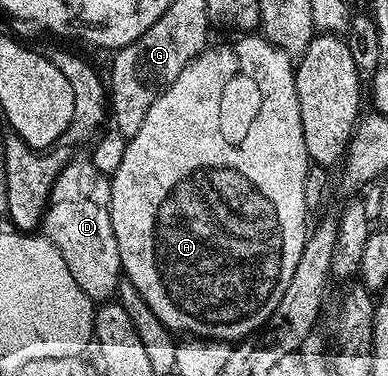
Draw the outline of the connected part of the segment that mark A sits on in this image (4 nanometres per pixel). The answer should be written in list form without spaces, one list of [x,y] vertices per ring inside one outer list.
[[[245,33],[237,37],[234,43],[221,43],[218,47],[213,46],[206,46],[201,54],[189,62],[187,69],[183,69],[183,73],[179,73],[179,77],[175,77],[175,81],[158,97],[155,105],[151,105],[151,109],[147,109],[147,117],[143,117],[143,126],[139,128],[139,133],[135,133],[126,142],[125,152],[123,153],[123,165],[119,165],[119,169],[111,176],[109,212],[111,213],[111,229],[115,229],[115,241],[119,245],[119,257],[121,258],[121,269],[124,278],[129,279],[131,285],[135,285],[135,289],[139,289],[139,297],[143,297],[143,301],[147,301],[147,305],[151,305],[151,313],[155,313],[155,317],[159,317],[159,321],[163,321],[165,328],[174,333],[185,331],[181,333],[189,337],[240,341],[246,335],[251,335],[254,331],[265,326],[265,322],[275,313],[283,293],[287,293],[287,285],[291,285],[291,277],[295,277],[295,265],[299,265],[299,253],[303,253],[303,245],[307,238],[307,223],[305,227],[305,214],[307,214],[305,178],[309,172],[311,160],[307,153],[307,145],[303,141],[303,121],[299,113],[299,97],[295,89],[295,67],[289,56],[285,55],[275,45],[271,45],[257,33]]]

